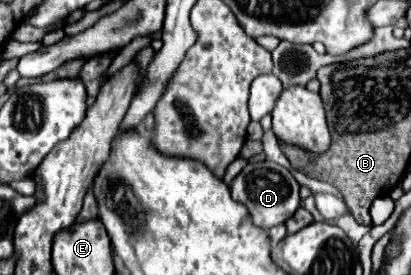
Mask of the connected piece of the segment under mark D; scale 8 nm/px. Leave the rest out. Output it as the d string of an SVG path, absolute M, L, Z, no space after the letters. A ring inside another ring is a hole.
M271 160L247 164L239 172L239 176L233 180L231 196L237 202L247 206L253 224L263 228L263 230L269 230L269 228L273 228L277 224L283 224L287 218L291 218L295 214L295 210L301 204L297 180L291 176L291 172L287 168L283 168L283 166L279 166L279 164L271 162Z

